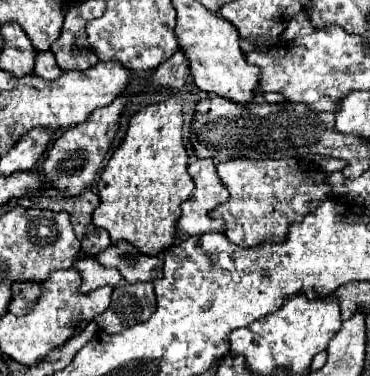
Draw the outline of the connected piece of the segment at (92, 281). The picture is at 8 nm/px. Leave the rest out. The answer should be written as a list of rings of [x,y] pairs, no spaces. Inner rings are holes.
[[[87,256],[87,258],[77,258],[75,264],[73,264],[81,278],[83,278],[83,284],[81,284],[81,290],[83,292],[91,292],[99,286],[119,286],[121,282],[121,274],[117,268],[105,268],[101,266],[93,256]]]

